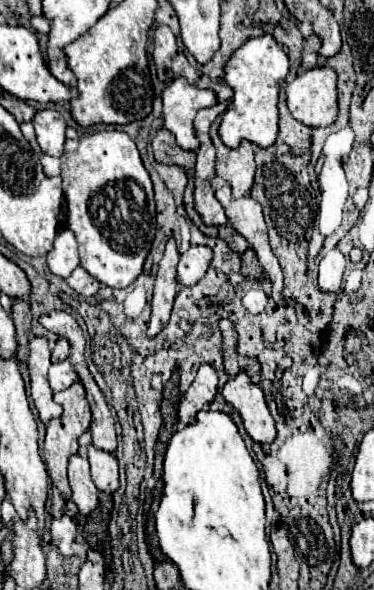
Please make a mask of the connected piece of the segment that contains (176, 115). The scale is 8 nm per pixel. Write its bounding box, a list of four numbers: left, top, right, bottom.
[163,78,217,150]

